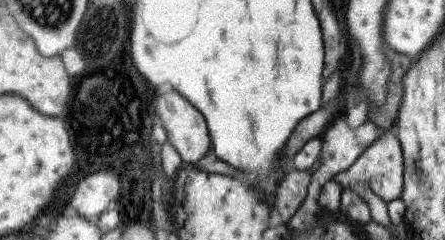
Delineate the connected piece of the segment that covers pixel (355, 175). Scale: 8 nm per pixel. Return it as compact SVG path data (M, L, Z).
M393 129L382 130L382 135L373 143L363 148L363 154L349 166L347 170L335 174L332 183L340 185L344 193L349 193L349 189L355 182L367 182L376 199L383 198L385 202L401 198L403 192L403 151L400 140Z

